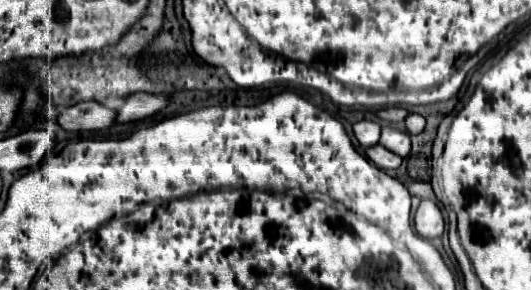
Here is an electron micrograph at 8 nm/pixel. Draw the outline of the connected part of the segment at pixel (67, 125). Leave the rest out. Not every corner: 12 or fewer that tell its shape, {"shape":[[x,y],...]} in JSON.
{"shape":[[80,102],[58,114],[64,130],[104,130],[116,112],[100,102]]}

